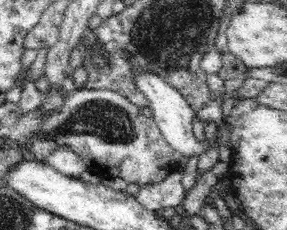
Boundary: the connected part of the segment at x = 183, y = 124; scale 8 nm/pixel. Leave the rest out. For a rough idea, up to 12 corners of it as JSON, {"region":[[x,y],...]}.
{"region":[[150,71],[134,73],[162,136],[182,156],[211,147],[196,140],[196,112]]}

